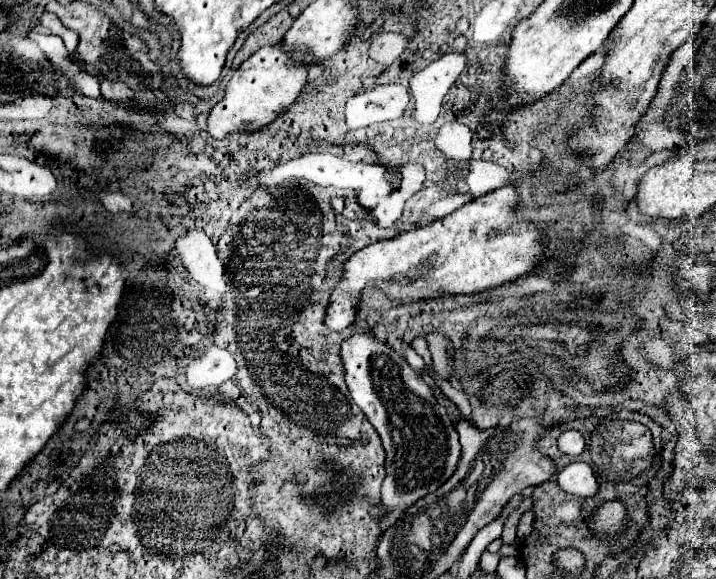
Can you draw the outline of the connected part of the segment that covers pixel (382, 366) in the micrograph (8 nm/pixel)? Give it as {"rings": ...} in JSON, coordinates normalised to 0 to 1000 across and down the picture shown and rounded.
{"rings":[[[492,579],[478,592],[483,665],[494,696],[525,737],[539,775],[539,827],[534,869],[545,886],[578,872],[620,838],[642,796],[642,762],[623,706],[603,682],[601,665],[547,599],[520,579]]]}

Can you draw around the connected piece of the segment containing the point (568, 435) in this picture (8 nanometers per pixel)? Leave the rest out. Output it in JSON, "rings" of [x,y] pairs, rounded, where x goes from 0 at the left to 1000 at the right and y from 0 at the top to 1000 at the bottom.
{"rings":[[[788,744],[779,755],[779,772],[791,786],[810,786],[816,779],[816,755],[810,744]]]}

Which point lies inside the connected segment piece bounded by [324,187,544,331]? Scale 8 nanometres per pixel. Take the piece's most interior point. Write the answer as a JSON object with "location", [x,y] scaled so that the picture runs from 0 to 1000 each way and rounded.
{"location":[670,425]}

